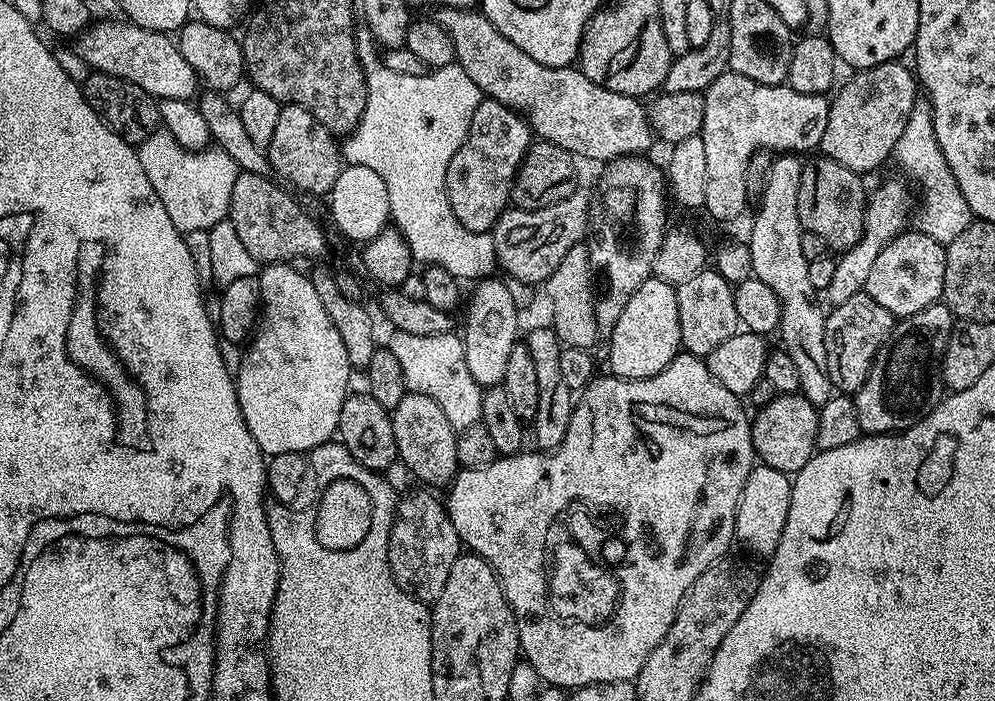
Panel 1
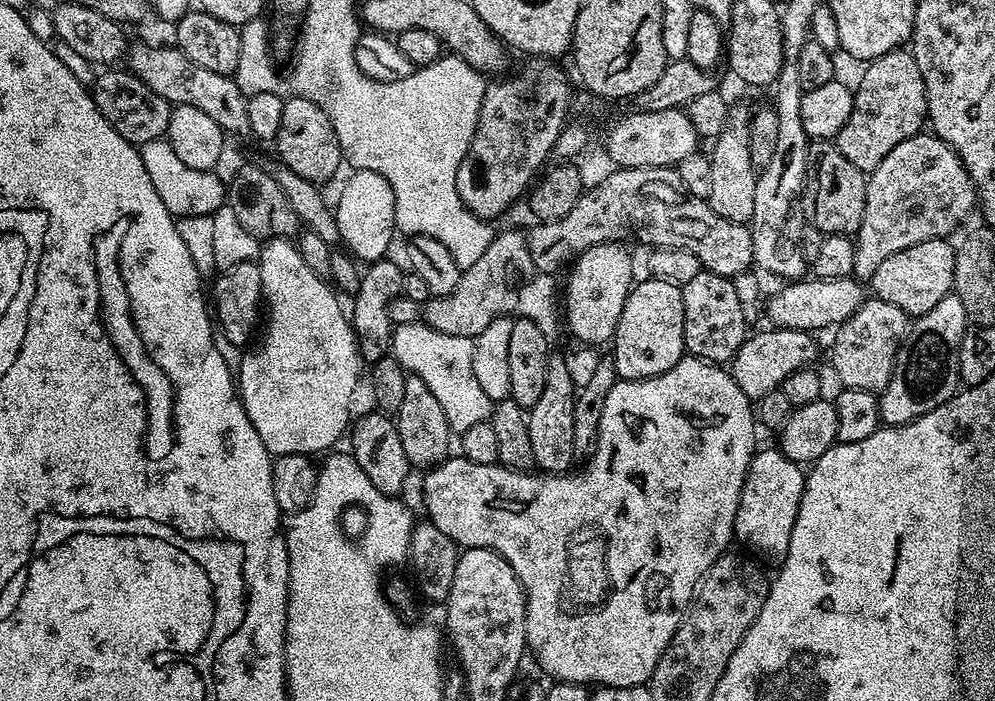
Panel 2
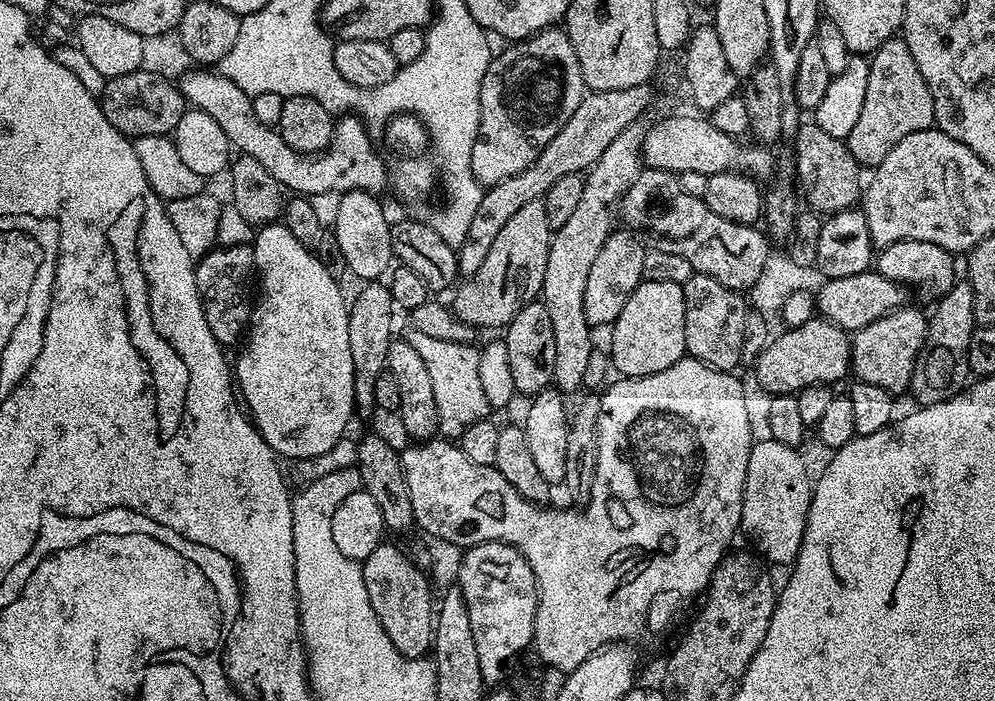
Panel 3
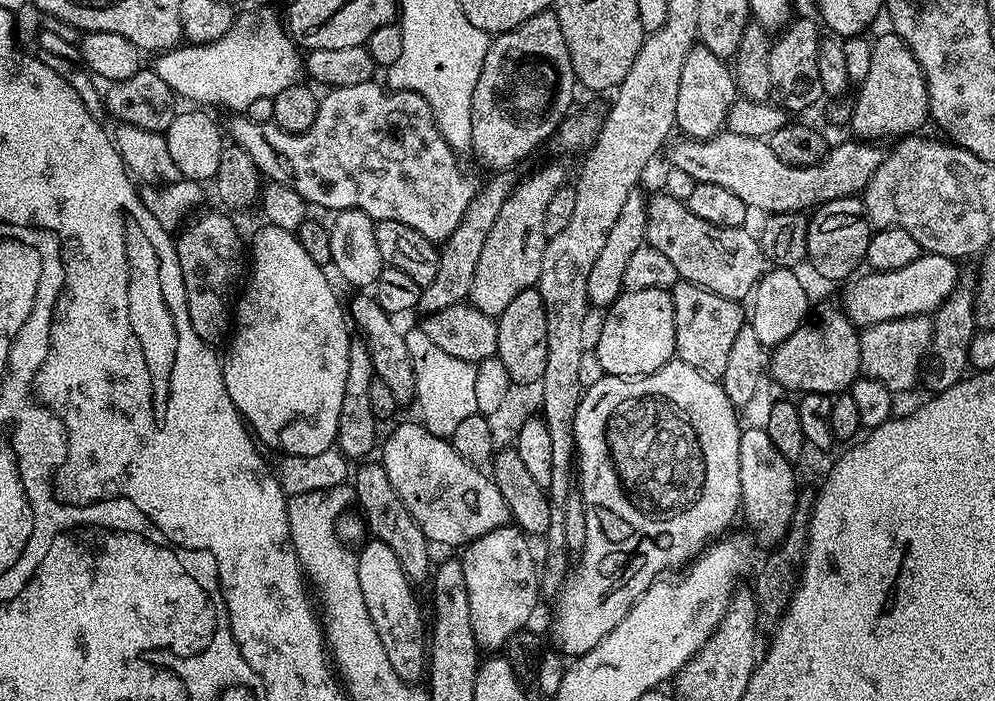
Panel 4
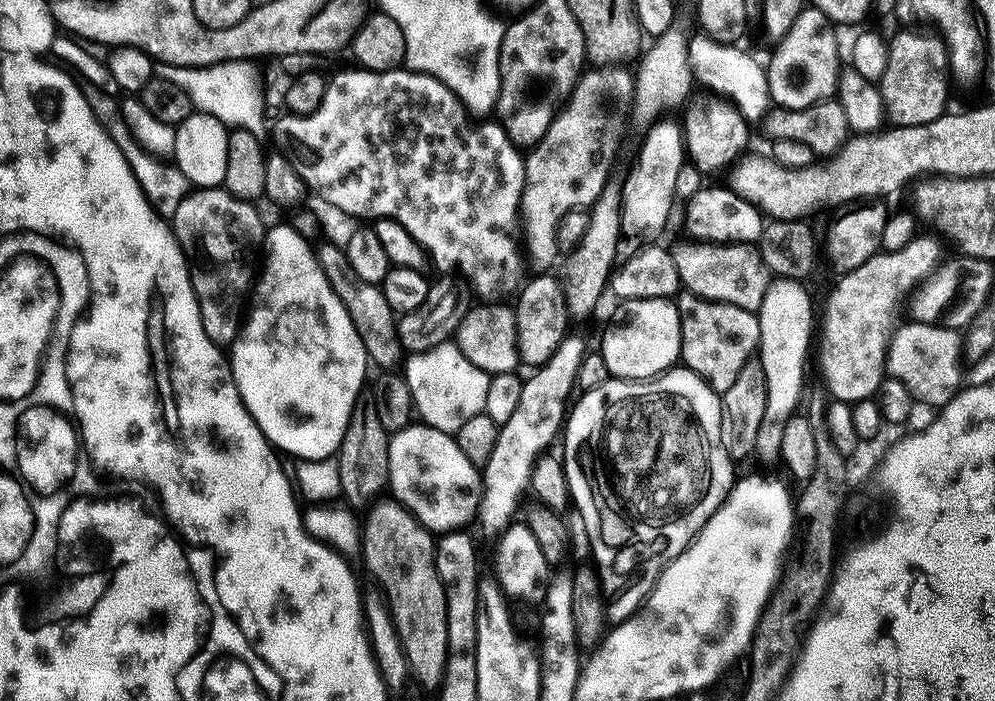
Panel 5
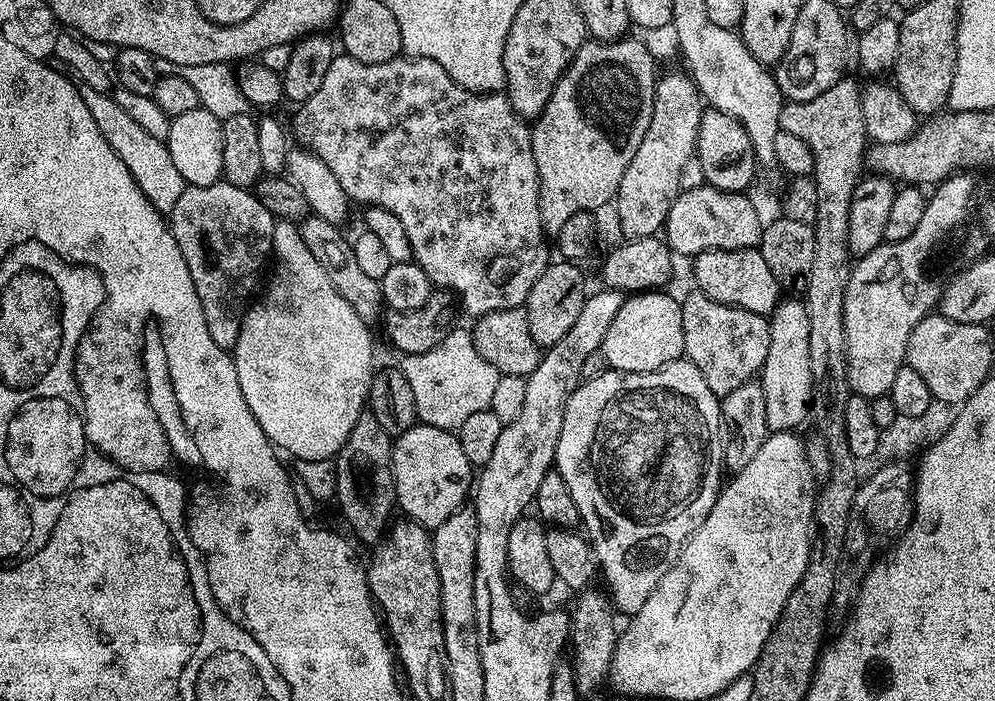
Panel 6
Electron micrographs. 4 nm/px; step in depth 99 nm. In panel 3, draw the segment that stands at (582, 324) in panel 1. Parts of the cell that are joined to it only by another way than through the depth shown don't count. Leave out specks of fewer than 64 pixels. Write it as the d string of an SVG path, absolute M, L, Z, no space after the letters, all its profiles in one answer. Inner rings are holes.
M613 230L609 234L605 244L598 251L598 258L594 260L590 274L587 275L585 317L592 326L597 326L597 324L611 326L618 318L618 314L622 314L622 306L626 306L626 298L634 294L636 287L644 279L645 245L640 245L639 238L641 237L635 231L624 231L628 232Z

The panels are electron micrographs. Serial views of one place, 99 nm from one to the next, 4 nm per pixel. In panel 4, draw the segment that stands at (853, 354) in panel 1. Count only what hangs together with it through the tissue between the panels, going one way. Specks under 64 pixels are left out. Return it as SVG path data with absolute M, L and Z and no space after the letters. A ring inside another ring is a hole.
M927 315L902 317L865 327L860 332L860 362L863 371L896 394L914 387L916 379L919 376L921 379L933 335L934 324Z

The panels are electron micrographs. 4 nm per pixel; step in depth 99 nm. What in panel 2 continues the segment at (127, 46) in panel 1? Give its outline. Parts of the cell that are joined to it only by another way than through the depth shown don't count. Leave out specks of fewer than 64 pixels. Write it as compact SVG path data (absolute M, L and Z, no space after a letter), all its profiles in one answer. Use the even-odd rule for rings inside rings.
M140 44L135 48L136 45L130 52L130 71L142 82L146 82L146 86L150 86L154 94L166 98L173 106L185 104L202 110L223 128L225 133L232 135L233 132L236 136L246 137L249 135L248 102L232 76L214 74L214 70L206 70L206 66L190 62L190 58L186 58L186 54L175 46L147 48L146 45Z

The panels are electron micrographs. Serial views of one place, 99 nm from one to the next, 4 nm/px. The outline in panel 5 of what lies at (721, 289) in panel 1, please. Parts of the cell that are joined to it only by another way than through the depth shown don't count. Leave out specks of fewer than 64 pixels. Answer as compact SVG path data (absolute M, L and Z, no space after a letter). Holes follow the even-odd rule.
M687 290L675 297L680 312L680 360L698 373L717 394L730 390L740 368L760 347L760 318L721 300L707 300Z

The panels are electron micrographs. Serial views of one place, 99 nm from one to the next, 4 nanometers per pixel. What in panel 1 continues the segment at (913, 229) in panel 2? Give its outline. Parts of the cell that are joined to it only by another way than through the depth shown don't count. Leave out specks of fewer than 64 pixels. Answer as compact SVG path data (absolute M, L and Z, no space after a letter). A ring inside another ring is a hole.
M903 179L900 180L884 180L873 192L871 189L864 210L862 238L853 248L843 249L834 266L834 278L826 293L829 305L835 306L861 295L866 286L866 278L874 266L874 261L878 259L878 254L882 250L886 250L886 246L894 237L899 236L909 227L910 217L914 212L914 200L912 204L912 196L908 193L907 188L909 185Z

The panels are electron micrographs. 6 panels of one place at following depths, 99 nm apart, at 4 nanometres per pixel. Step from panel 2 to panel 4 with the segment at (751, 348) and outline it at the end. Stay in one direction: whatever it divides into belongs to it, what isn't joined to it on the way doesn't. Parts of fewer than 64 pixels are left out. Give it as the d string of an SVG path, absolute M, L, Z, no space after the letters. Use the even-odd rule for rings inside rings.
M840 310L824 312L816 321L814 320L801 324L797 332L775 345L771 353L771 379L777 380L786 390L797 388L797 393L800 394L843 393L851 389L853 382L862 372L860 332L848 316Z

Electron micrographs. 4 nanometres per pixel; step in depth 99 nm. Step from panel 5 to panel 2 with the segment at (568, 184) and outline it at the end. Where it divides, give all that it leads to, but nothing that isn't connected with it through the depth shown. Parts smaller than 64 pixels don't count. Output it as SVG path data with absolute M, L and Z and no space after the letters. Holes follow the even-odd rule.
M501 231L486 246L486 254L474 262L474 266L463 269L458 286L445 296L433 296L424 301L423 323L442 334L458 334L458 338L475 338L499 316L516 312L520 285L533 271L532 255L528 249L525 233Z

